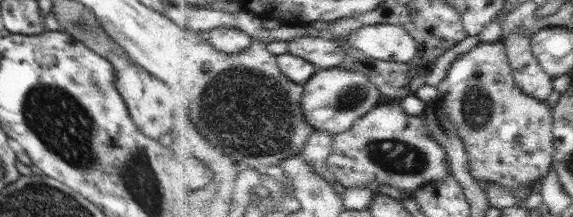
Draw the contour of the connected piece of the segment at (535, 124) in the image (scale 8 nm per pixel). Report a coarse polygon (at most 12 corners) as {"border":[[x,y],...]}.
{"border":[[503,40],[439,84],[479,181],[530,189],[556,161],[555,110]]}

